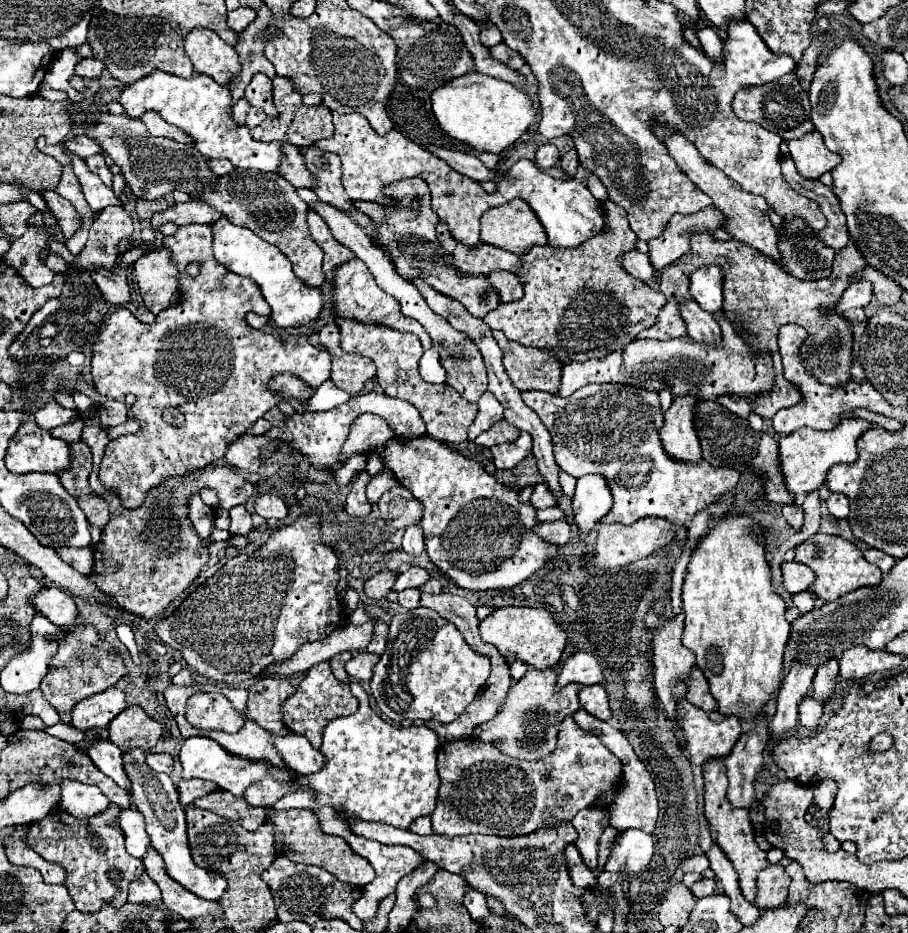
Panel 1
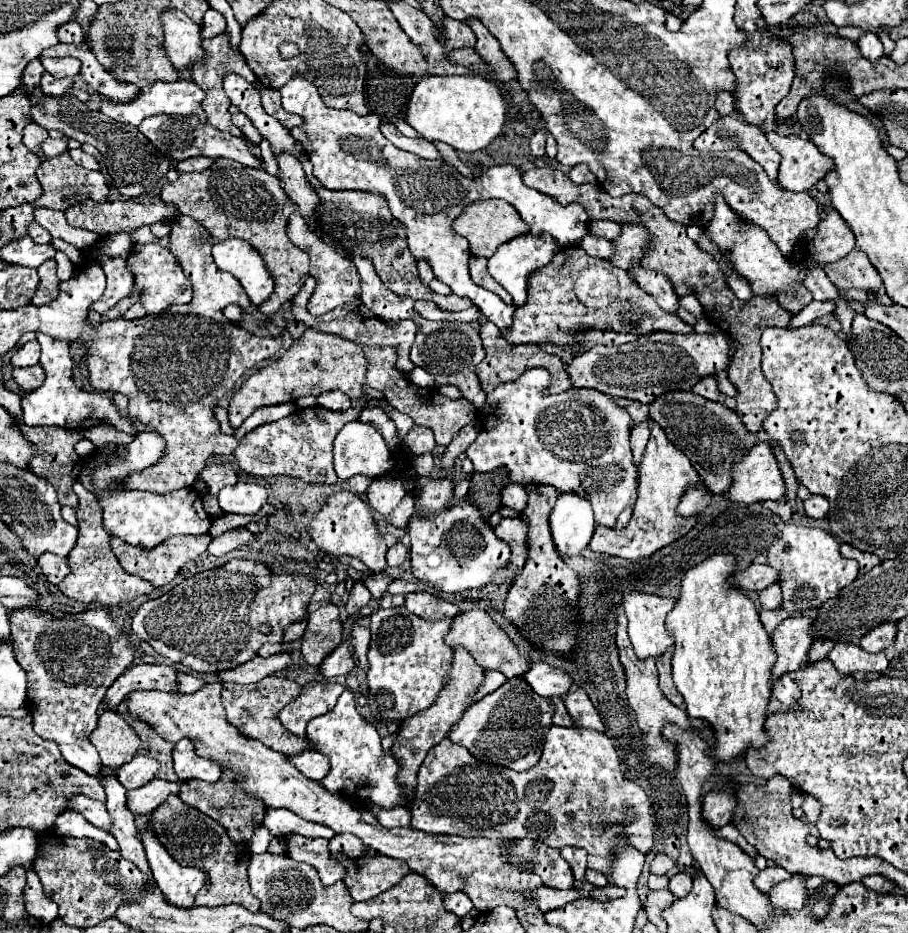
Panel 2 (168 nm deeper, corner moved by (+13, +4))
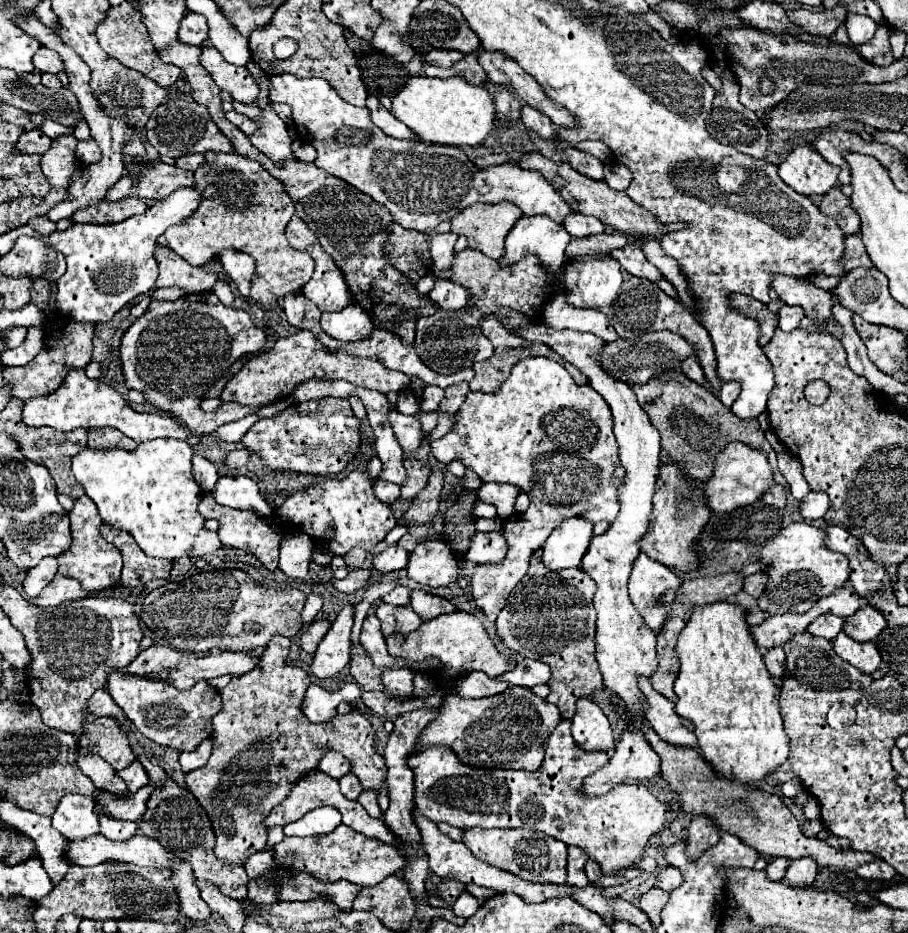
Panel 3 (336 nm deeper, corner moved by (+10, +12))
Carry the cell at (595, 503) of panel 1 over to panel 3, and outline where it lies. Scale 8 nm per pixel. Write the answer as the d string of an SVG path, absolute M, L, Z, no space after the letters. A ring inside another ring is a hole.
M582 517L566 519L546 539L540 559L548 569L578 567L590 545L590 539L592 539L590 521L582 521Z

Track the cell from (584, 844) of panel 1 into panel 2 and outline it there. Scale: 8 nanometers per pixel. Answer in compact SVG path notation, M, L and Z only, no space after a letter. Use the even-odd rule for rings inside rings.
M563 847L561 849L563 859L569 861L571 869L573 869L573 877L577 883L581 883L585 879L585 863L587 863L587 851L581 847Z

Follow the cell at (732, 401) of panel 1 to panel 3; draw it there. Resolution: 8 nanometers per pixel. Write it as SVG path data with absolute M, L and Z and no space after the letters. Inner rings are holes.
M686 357L684 361L682 361L682 371L684 371L684 375L686 377L690 377L694 383L698 383L698 385L704 385L704 387L708 387L706 385L706 379L704 379L704 375L702 375L702 367L698 365L698 361L696 361L696 357Z

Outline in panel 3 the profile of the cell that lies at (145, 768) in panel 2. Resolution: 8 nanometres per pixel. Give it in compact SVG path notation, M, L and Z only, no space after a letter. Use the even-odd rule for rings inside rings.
M134 761L130 767L122 769L116 773L120 779L126 781L130 793L136 793L138 789L142 789L144 785L148 785L148 777L146 777L146 771L142 769L142 765L138 765L138 761Z

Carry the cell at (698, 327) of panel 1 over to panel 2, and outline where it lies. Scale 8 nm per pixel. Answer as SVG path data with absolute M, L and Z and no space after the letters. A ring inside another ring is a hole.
M633 265L631 271L633 271L637 285L643 287L649 295L653 295L663 311L673 313L673 315L677 313L677 295L673 291L673 285L669 283L669 279L663 273L645 271L641 265Z

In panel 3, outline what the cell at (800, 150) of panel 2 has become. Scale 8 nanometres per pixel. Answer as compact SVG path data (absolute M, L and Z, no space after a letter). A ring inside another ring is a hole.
M810 145L796 147L778 167L780 179L806 197L828 193L838 183L838 173L840 169L826 165Z

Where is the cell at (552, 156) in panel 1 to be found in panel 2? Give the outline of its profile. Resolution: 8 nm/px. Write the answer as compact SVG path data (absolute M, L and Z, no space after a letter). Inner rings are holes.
M539 131L531 137L531 153L533 157L545 157L545 131Z

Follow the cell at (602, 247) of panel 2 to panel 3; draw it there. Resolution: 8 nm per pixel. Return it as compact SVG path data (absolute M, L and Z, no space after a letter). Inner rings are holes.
M570 213L562 221L562 225L572 237L586 237L586 235L604 233L602 221L598 221L596 217L590 217L590 215L582 215L582 213Z

